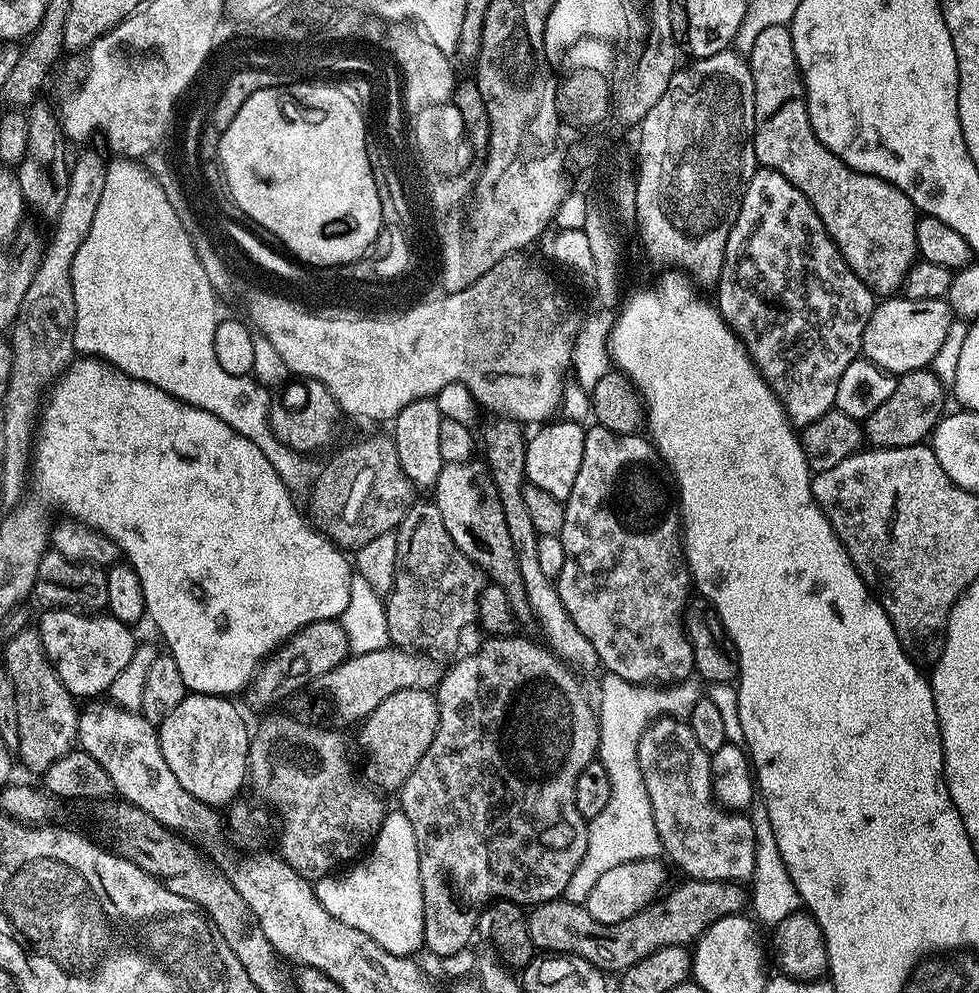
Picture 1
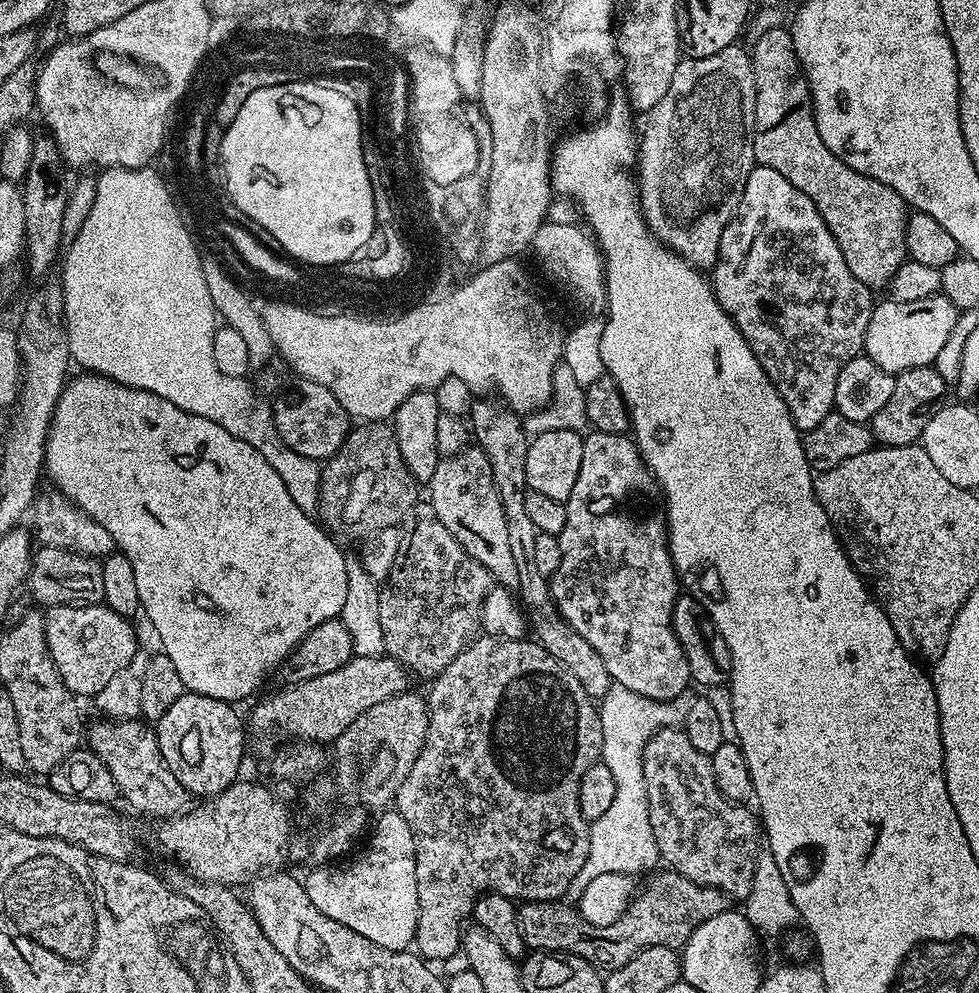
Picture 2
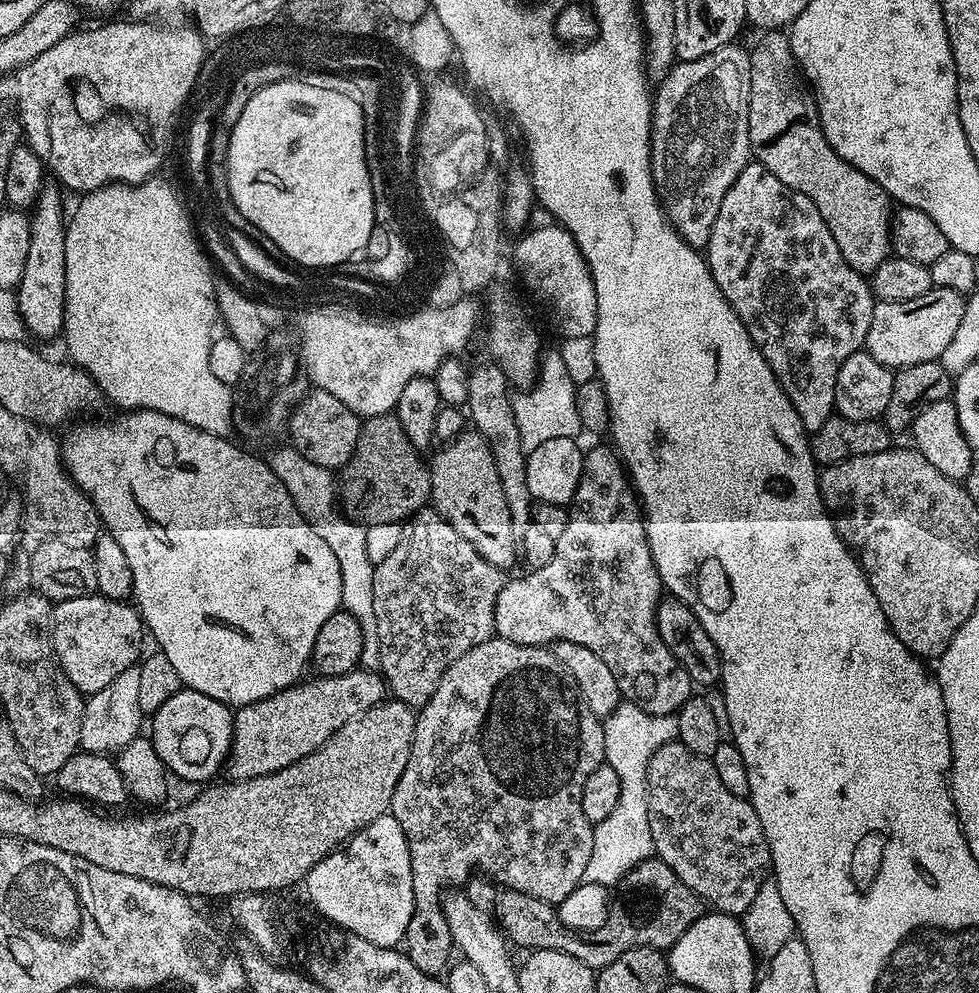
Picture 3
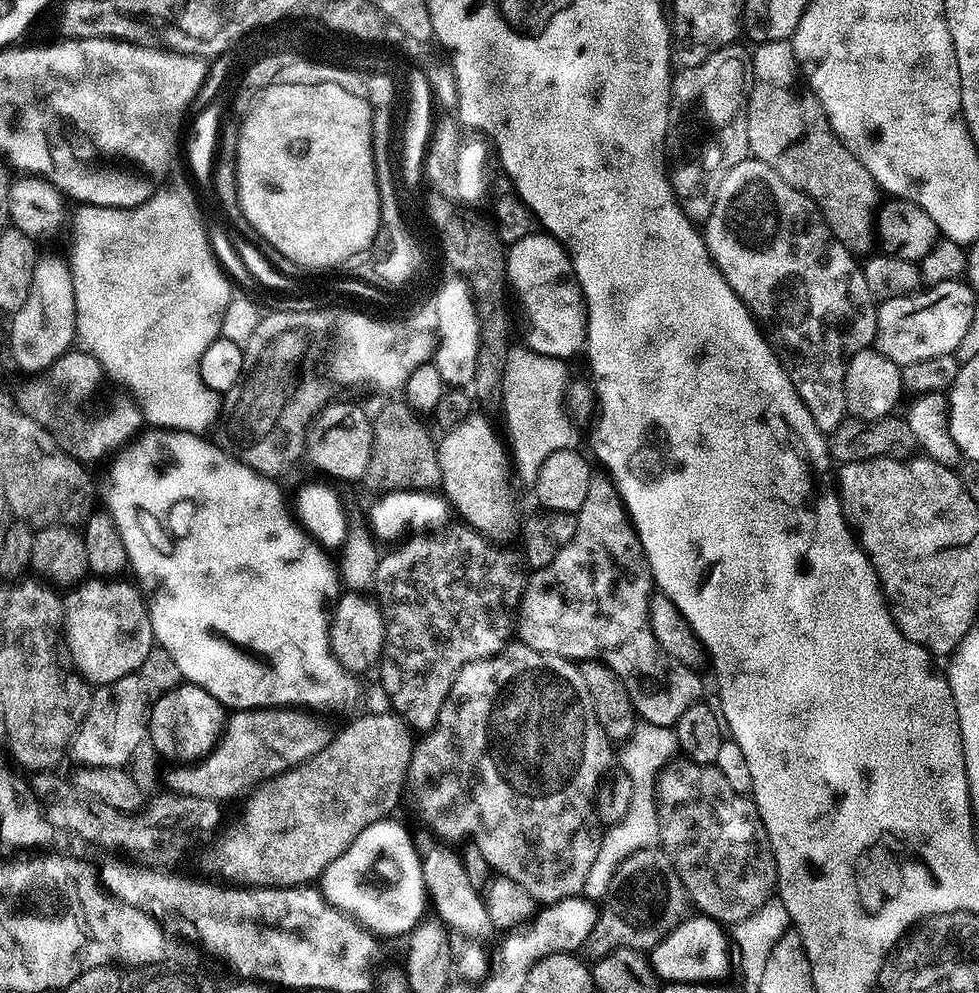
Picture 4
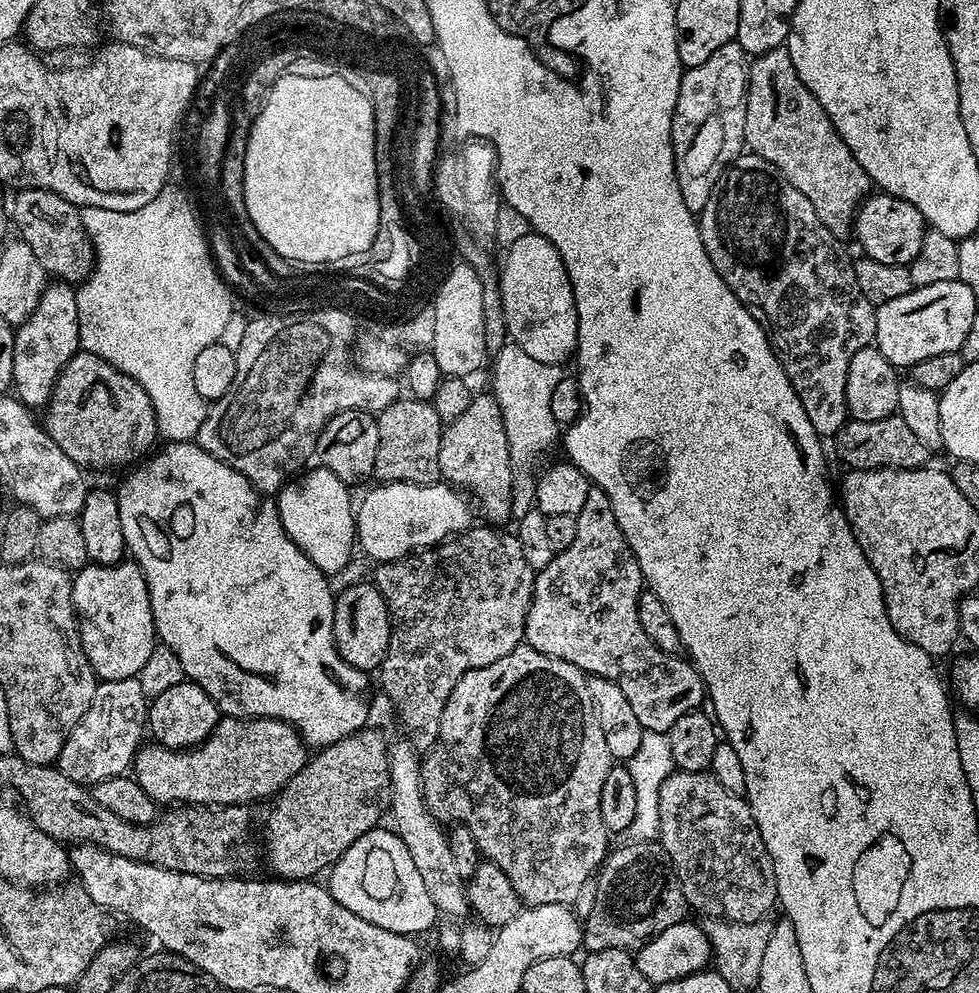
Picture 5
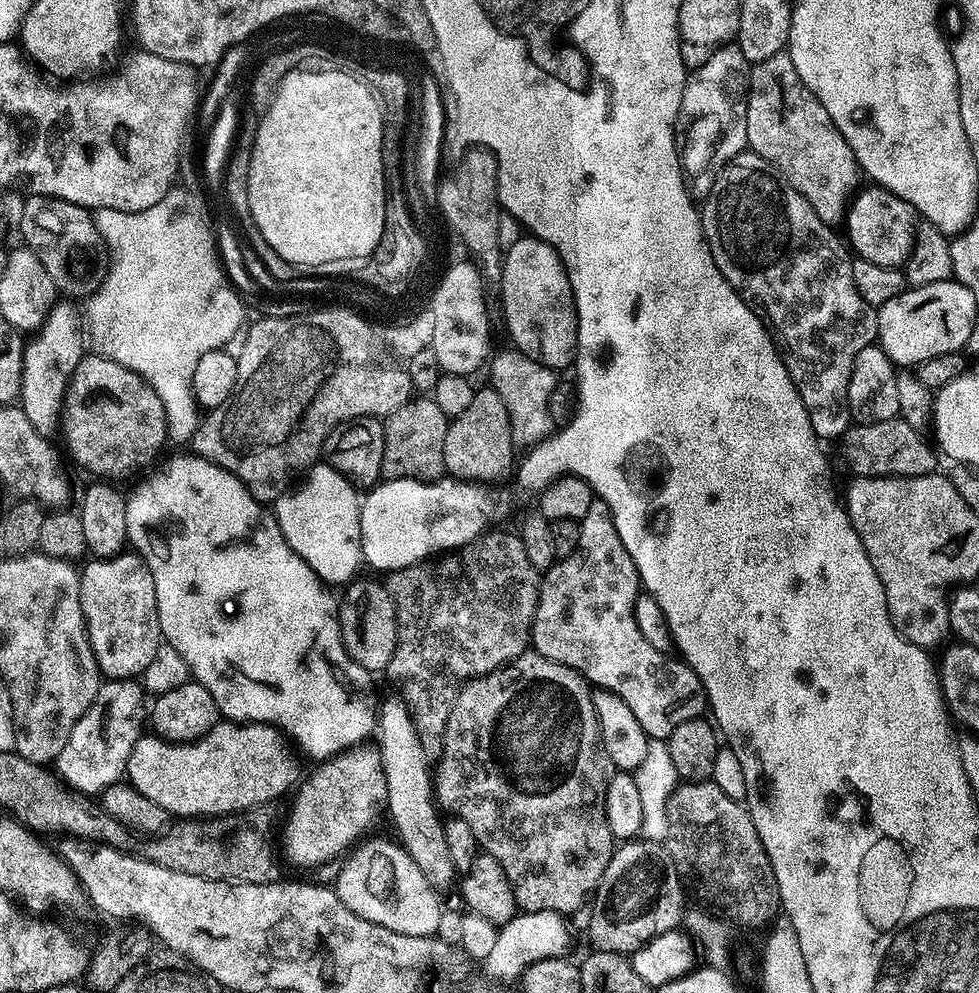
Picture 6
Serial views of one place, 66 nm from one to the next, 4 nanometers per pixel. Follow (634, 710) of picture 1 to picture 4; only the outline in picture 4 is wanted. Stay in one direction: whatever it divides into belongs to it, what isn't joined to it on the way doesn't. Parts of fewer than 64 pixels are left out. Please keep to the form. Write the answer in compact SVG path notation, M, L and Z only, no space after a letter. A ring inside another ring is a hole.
M643 722L637 723L627 739L619 745L618 768L630 778L629 810L601 835L598 858L594 858L590 874L586 874L583 890L585 897L602 898L610 886L610 878L623 860L643 848L657 847L660 835L656 818L656 779L677 752L675 727L654 726Z

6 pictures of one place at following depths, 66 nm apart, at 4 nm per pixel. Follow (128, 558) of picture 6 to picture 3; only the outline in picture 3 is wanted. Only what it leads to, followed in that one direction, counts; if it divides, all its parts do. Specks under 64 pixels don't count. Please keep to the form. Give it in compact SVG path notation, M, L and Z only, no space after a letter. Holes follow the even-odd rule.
M99 594L70 598L57 603L52 610L52 641L56 647L56 657L60 660L62 670L79 692L91 694L102 690L102 686L114 682L122 670L133 667L141 659L140 647L146 640L144 619L131 603L123 600L111 600Z

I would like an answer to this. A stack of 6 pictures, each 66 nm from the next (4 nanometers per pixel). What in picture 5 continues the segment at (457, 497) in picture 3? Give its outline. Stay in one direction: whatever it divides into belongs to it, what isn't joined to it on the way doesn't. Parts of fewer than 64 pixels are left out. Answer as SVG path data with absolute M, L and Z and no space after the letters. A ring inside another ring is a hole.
M473 395L466 414L454 418L454 422L447 424L441 431L438 466L441 477L451 487L463 490L473 501L476 499L480 503L481 514L486 519L493 520L488 522L496 526L503 525L500 523L512 512L514 467L511 464L502 410L495 395Z

